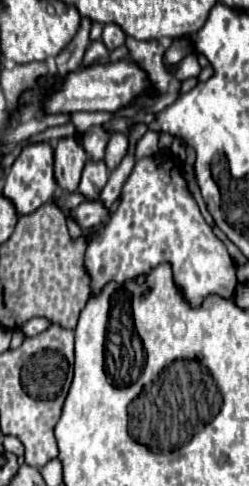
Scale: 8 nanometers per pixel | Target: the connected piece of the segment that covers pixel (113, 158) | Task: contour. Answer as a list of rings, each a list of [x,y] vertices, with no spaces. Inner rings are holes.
[[[112,134],[108,144],[106,144],[106,156],[104,156],[104,162],[106,162],[106,168],[110,172],[116,170],[116,166],[122,162],[124,154],[128,152],[128,136],[126,134]]]

